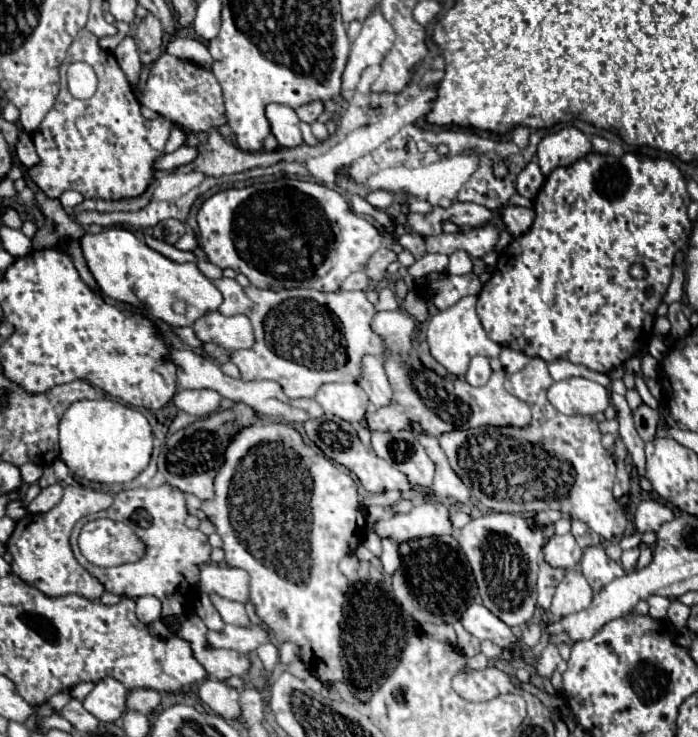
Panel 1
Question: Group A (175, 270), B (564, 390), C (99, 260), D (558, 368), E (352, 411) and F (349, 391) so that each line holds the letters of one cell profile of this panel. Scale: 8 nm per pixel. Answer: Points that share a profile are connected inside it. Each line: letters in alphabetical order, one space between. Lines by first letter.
A C
B
D
E F

